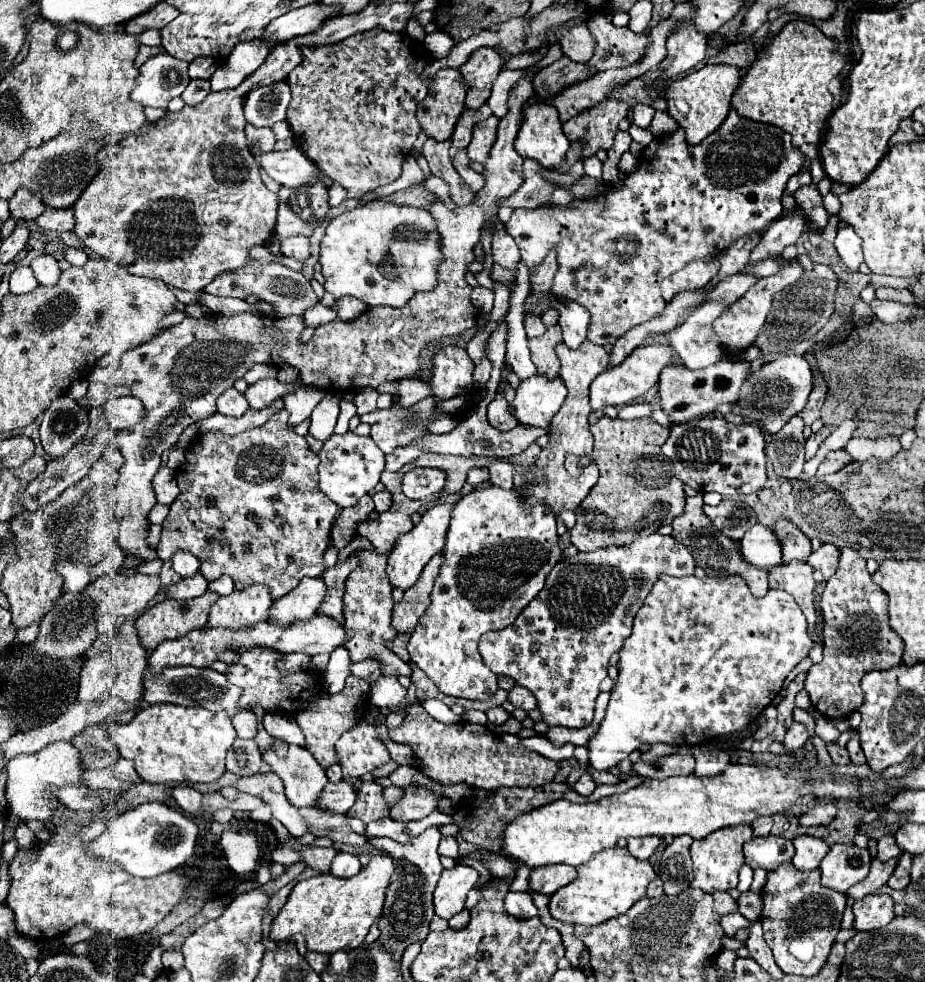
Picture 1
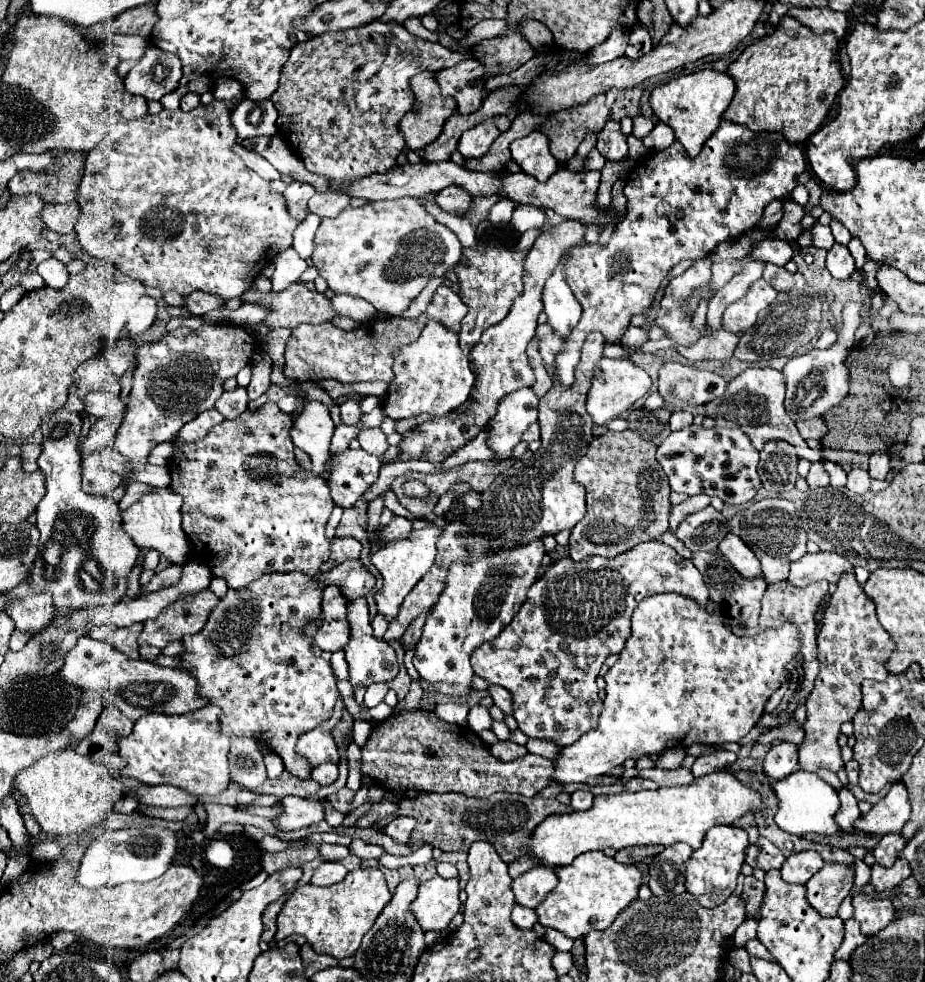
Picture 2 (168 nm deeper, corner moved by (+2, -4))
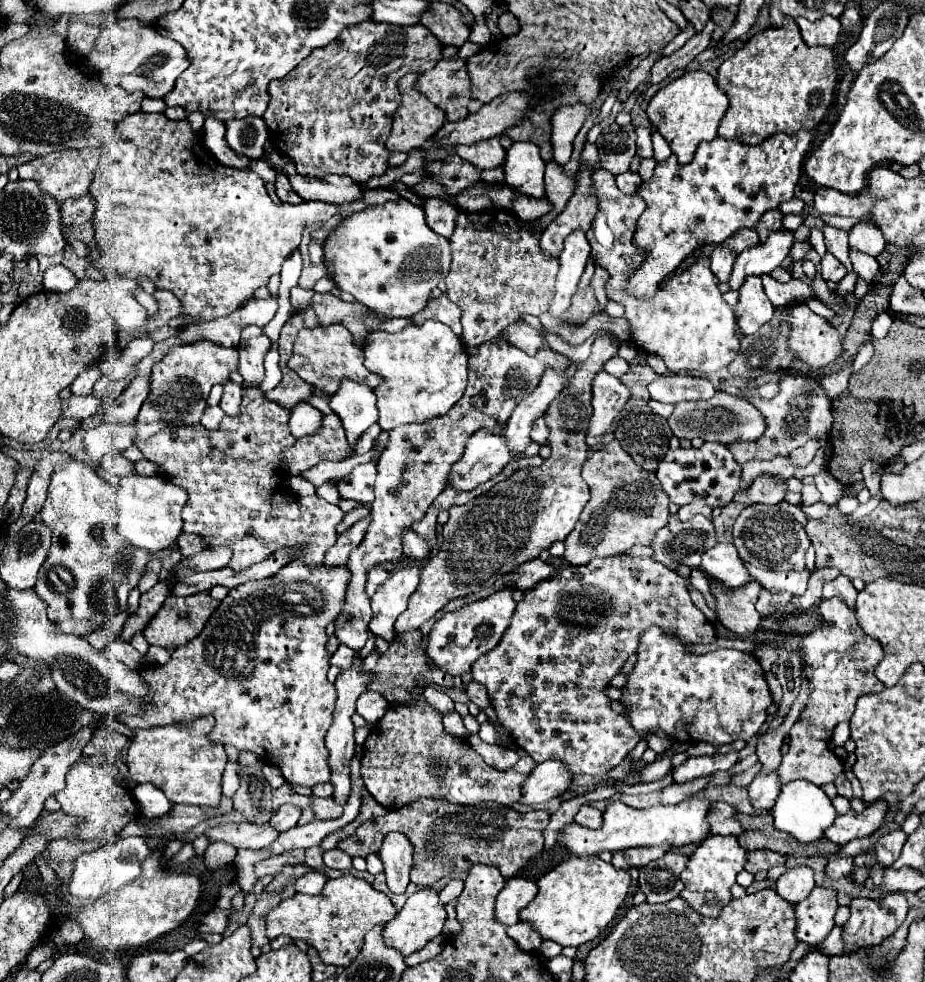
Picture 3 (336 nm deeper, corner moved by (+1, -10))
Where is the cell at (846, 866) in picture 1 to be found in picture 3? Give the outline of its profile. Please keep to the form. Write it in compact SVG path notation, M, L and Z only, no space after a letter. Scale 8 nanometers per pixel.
M814 888L806 900L796 904L796 938L806 944L820 944L834 928L836 908L836 892Z

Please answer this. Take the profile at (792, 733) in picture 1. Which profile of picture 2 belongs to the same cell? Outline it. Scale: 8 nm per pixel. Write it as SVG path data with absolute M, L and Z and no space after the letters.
M783 740L767 752L763 760L763 772L773 780L781 780L799 768L797 758L799 758L799 744Z

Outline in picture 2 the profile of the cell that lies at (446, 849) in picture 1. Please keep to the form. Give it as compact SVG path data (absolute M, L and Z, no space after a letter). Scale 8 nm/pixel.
M425 844L421 850L413 852L407 856L407 864L415 866L415 864L427 864L433 860L433 846L431 844Z

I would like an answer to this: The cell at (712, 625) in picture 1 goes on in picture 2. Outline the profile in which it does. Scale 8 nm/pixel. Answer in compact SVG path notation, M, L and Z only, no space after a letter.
M663 592L643 598L633 612L633 632L625 642L615 666L605 674L605 706L597 728L579 742L565 746L555 758L555 778L561 784L587 782L619 768L625 760L647 754L661 754L667 748L687 748L691 744L739 742L757 724L769 696L791 678L785 668L801 650L799 628L783 620L779 628L761 630L755 636L739 638L707 606L675 592Z

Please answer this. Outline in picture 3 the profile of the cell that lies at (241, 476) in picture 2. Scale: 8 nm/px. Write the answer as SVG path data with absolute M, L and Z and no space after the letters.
M244 384L240 414L236 418L224 416L216 430L206 430L198 422L192 426L178 426L174 430L166 428L150 436L146 442L134 442L146 460L154 462L172 484L182 486L188 492L188 502L182 512L184 532L204 536L210 546L230 546L234 552L230 568L236 568L236 572L264 560L268 552L276 552L276 548L294 548L296 544L308 544L308 556L302 556L302 560L314 568L324 562L326 550L336 542L336 524L342 520L344 512L318 496L296 498L286 492L278 454L296 442L288 430L288 416L290 412L278 402L268 400L256 384Z

